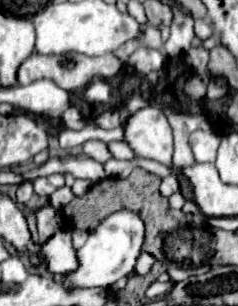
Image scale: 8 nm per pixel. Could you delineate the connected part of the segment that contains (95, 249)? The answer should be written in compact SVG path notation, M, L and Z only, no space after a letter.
M134 212L110 214L100 222L100 226L94 232L90 232L86 244L76 252L78 268L74 272L64 274L62 286L66 290L110 286L112 282L128 276L134 270L136 258L142 250L142 242L144 242L144 222Z

